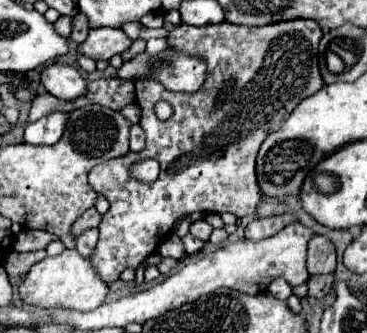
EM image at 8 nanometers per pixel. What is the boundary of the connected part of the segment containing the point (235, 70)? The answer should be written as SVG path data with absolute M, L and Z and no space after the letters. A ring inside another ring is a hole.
M292 20L284 24L252 28L252 26L236 26L236 24L216 24L216 26L188 26L180 24L166 36L168 50L176 54L188 54L202 60L208 66L206 80L200 90L186 94L186 92L172 92L164 88L158 80L140 78L136 80L136 104L142 110L140 126L146 134L146 148L142 152L128 152L122 158L112 158L96 168L90 170L88 182L90 186L104 194L110 202L108 212L100 222L100 240L94 248L92 260L104 276L106 284L112 284L120 278L122 270L138 268L142 260L146 260L152 252L156 252L162 238L172 232L172 226L192 214L224 214L232 212L238 218L244 218L256 210L260 200L260 188L256 184L256 154L264 138L276 130L282 120L288 118L290 110L298 106L304 98L318 92L324 82L318 70L318 42L322 38L322 28L312 20ZM156 102L168 102L174 114L168 120L160 120L156 116ZM142 158L154 158L160 162L160 176L152 184L136 182L128 176L130 164Z

